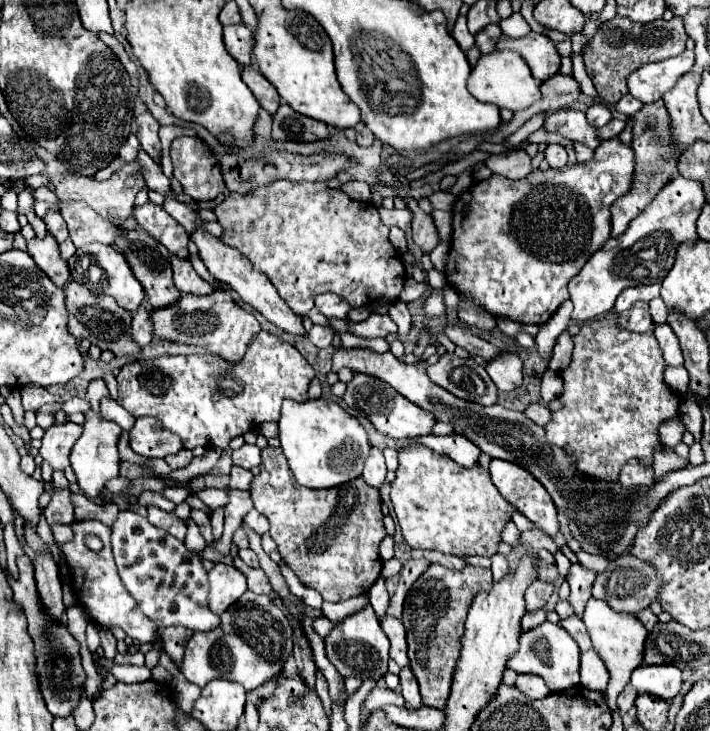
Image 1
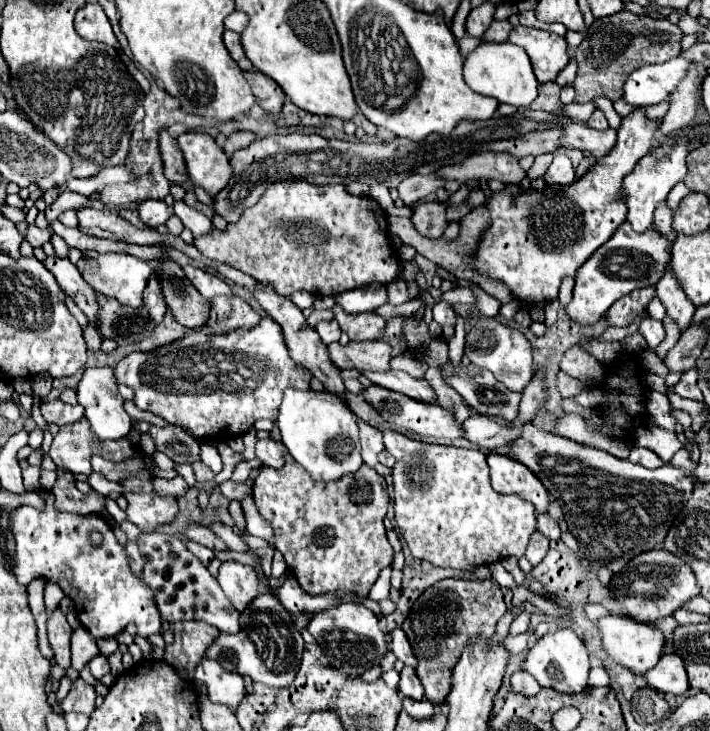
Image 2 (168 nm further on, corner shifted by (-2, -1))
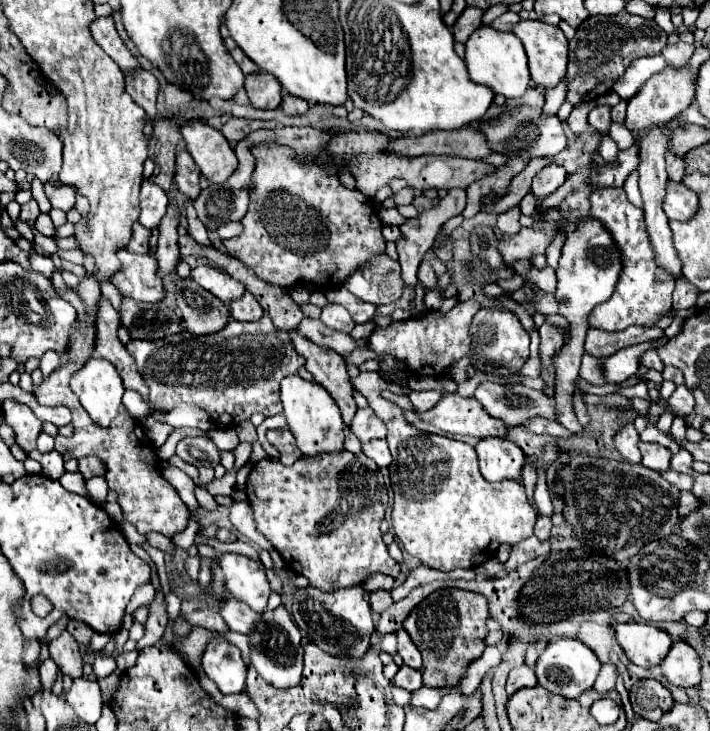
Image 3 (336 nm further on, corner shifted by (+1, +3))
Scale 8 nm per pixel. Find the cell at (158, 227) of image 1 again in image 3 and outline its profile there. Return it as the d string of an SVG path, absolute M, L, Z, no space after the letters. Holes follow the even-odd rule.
M144 180L142 182L142 190L140 190L140 216L138 222L142 226L146 226L148 230L154 230L160 220L164 218L168 208L168 198L164 194L164 190L160 190L160 186Z

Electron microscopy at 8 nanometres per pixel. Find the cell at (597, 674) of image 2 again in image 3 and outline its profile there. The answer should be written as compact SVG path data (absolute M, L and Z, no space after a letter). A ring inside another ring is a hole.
M602 664L600 674L598 674L596 682L594 682L594 690L608 692L608 690L614 688L614 684L616 684L616 670L614 670L614 666L612 664Z

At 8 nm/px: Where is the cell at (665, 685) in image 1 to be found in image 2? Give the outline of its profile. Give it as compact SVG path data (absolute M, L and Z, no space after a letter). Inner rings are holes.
M663 654L659 664L645 672L649 686L659 692L671 692L671 694L685 694L689 688L685 664L677 654Z

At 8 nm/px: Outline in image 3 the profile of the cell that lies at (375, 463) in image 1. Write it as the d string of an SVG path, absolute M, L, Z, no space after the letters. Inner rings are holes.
M370 406L356 410L356 416L354 416L352 424L350 424L350 432L352 432L362 444L386 436L384 424L380 424L380 418L376 418L376 414L374 414L374 410L372 410Z

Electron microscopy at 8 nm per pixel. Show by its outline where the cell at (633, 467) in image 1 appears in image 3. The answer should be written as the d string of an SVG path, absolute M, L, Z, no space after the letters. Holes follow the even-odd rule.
M640 444L640 452L642 452L642 464L646 468L652 468L652 470L668 470L670 468L670 458L672 454L668 452L668 448L660 446L660 444Z

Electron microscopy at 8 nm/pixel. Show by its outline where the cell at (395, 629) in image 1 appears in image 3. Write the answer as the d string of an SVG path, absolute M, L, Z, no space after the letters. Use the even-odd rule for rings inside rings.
M400 628L400 630L396 632L396 636L398 636L398 654L402 656L404 664L408 664L408 666L420 670L420 668L422 668L422 656L420 656L420 652L416 650L416 646L412 644L408 632L406 632L404 628Z

